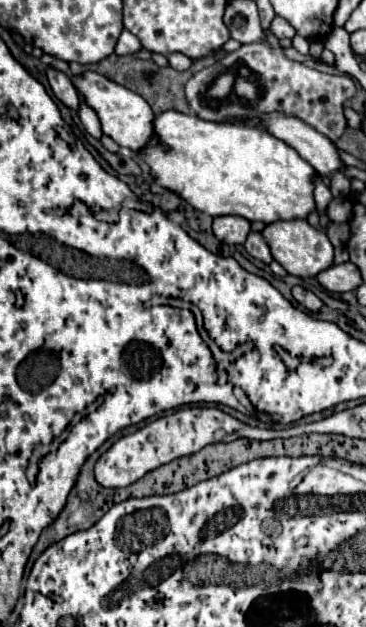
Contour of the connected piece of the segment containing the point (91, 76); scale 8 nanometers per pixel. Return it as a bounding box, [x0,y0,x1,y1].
[71,71,153,151]

